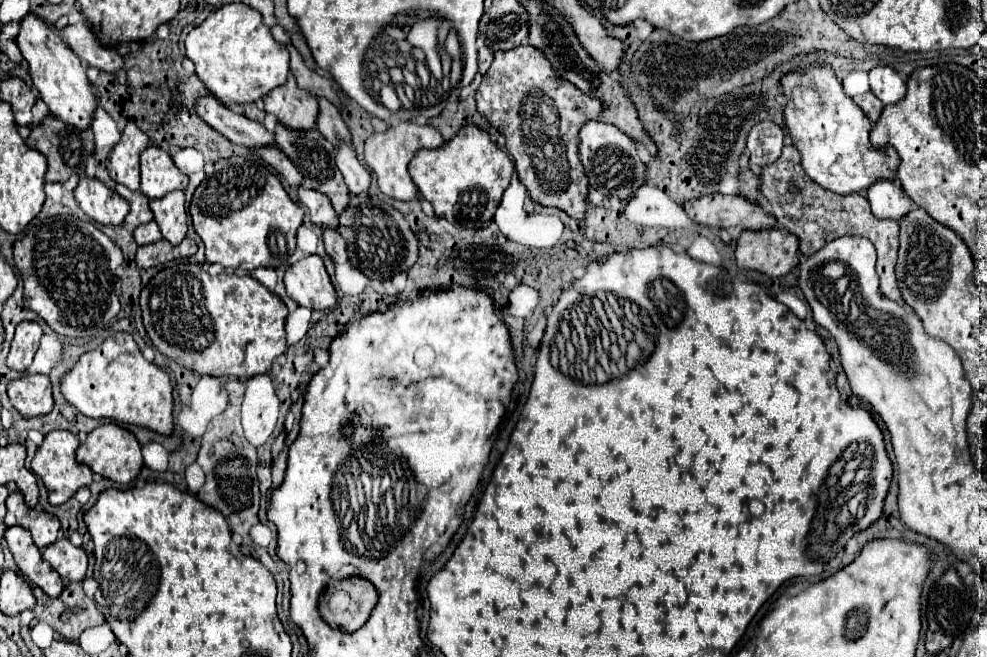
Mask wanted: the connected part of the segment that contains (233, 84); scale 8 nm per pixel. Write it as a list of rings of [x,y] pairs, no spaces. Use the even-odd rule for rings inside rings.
[[[244,3],[222,5],[212,11],[202,25],[194,27],[186,37],[186,57],[194,61],[196,75],[206,85],[206,89],[224,105],[254,103],[268,95],[268,91],[272,91],[274,87],[282,85],[288,77],[288,51],[274,41],[270,29],[260,19],[260,13]]]

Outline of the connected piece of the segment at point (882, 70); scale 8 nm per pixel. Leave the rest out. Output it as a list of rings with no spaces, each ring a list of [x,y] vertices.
[[[878,65],[870,71],[870,89],[884,105],[888,105],[898,103],[904,97],[906,83],[892,67]]]

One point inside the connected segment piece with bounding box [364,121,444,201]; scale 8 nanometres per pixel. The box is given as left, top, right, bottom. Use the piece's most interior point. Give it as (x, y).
(387, 154)

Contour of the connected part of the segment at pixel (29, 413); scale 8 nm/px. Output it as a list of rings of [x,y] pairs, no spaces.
[[[24,375],[8,383],[12,407],[26,419],[46,415],[54,407],[52,385],[46,375]]]

